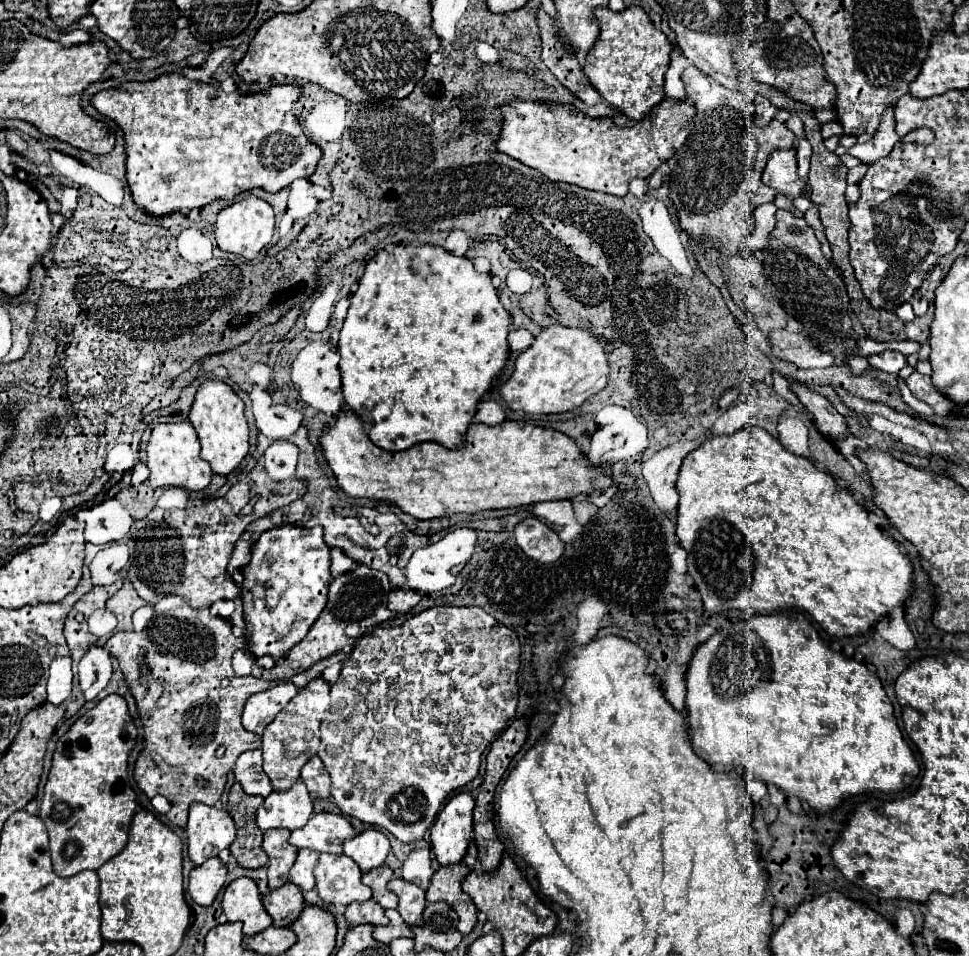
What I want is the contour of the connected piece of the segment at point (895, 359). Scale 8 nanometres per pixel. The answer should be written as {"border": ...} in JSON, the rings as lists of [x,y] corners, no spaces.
{"border":[[[883,351],[879,355],[871,355],[869,365],[885,373],[899,373],[907,365],[907,357],[897,351]]]}

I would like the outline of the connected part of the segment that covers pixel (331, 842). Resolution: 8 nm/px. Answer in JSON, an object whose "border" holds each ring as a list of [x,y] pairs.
{"border":[[[317,813],[305,827],[291,831],[289,843],[297,849],[313,849],[319,853],[343,853],[343,841],[351,837],[355,837],[355,831],[343,815]]]}

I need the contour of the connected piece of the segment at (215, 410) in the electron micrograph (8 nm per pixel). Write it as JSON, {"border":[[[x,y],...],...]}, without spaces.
{"border":[[[205,381],[195,395],[189,421],[199,435],[201,457],[209,461],[213,473],[229,475],[239,467],[243,457],[249,453],[249,425],[245,419],[245,403],[227,383]]]}

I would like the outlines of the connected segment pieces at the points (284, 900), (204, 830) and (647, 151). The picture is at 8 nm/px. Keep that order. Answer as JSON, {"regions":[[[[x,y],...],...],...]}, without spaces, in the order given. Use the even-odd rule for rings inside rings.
{"regions":[[[[285,883],[283,887],[267,893],[263,897],[263,905],[273,919],[275,927],[289,927],[303,911],[305,901],[301,889],[293,883]]],[[[193,803],[189,807],[187,821],[187,849],[189,859],[201,865],[209,857],[217,857],[235,841],[235,823],[225,809],[217,809],[205,803]]],[[[515,99],[499,109],[503,117],[501,133],[495,141],[499,153],[541,171],[551,181],[563,181],[617,197],[627,195],[631,179],[651,177],[663,161],[673,157],[685,143],[695,113],[687,101],[679,103],[675,99],[663,99],[651,109],[651,131],[647,131],[647,117],[633,127],[617,127],[611,117],[587,117],[571,103]]]]}

